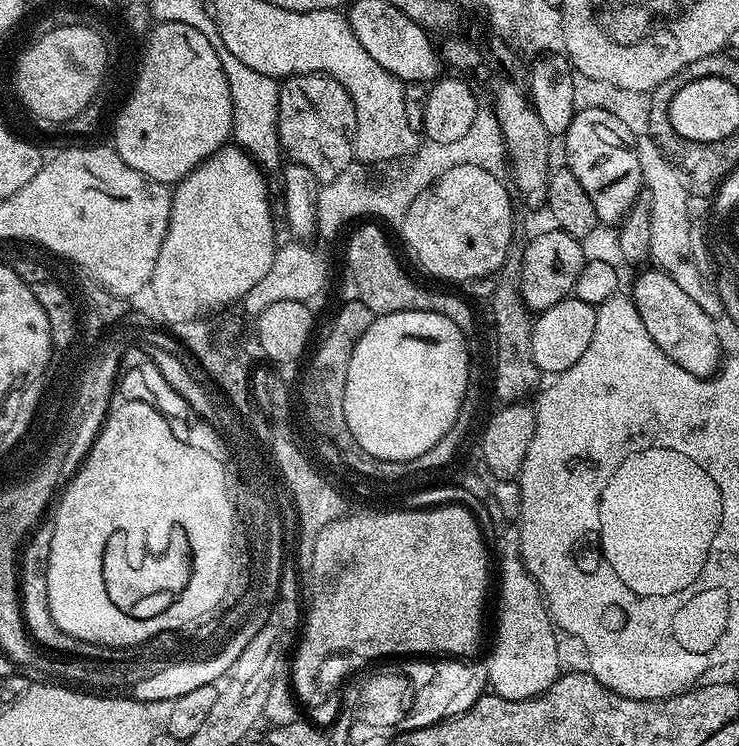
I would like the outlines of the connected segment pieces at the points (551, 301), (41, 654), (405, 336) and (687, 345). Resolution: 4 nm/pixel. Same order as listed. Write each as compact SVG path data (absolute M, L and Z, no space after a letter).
M559 230L540 232L524 248L524 257L518 263L520 293L524 305L533 313L544 312L550 306L569 299L573 295L578 274L582 274L585 258L581 241Z
M51 597L47 598L44 604L46 604L48 620L52 622L52 627L56 628L56 632L60 632L63 636L74 640L76 644L84 646L84 650L86 650L88 646L98 648L100 654L98 654L98 652L96 652L96 654L86 654L86 652L78 652L78 650L64 650L64 648L52 647L52 645L46 644L43 640L40 640L40 637L36 636L35 632L32 631L32 626L29 625L25 633L25 640L28 640L31 659L29 661L12 661L15 671L20 676L22 674L24 677L28 678L28 681L31 683L58 685L61 688L73 688L76 691L89 694L97 689L95 688L96 680L100 680L100 688L98 688L99 695L114 697L119 700L133 700L133 695L129 692L129 689L137 687L136 680L138 680L138 685L145 682L145 685L148 686L146 680L150 680L152 676L157 676L162 670L176 668L176 666L182 666L182 664L186 664L186 666L188 666L188 664L190 664L190 666L192 666L192 664L204 664L204 662L208 662L208 660L218 658L218 656L224 652L224 648L226 648L226 646L232 642L232 638L234 638L234 630L232 630L232 628L236 628L236 626L234 626L236 622L234 622L234 618L228 618L228 616L230 616L230 611L238 606L236 601L228 602L228 600L222 597L221 601L213 605L210 610L206 610L205 613L199 614L199 616L191 617L191 619L185 620L184 623L175 624L171 627L161 627L161 629L156 629L156 631L140 637L140 639L138 639L138 654L140 654L140 656L138 656L138 658L132 658L132 660L124 660L124 658L108 658L108 641L104 641L104 644L102 644L103 640L98 639L96 646L94 646L94 644L88 644L85 637L79 637L79 635L75 635L75 633L64 629L64 627L60 625L57 616L54 614L54 600Z
M406 310L377 315L355 347L355 360L348 372L348 420L360 444L376 456L413 456L426 454L446 434L458 418L467 393L470 357L468 342L442 314Z
M655 266L645 267L644 270L641 276L639 274L633 279L630 295L638 310L638 318L642 318L642 326L646 326L646 334L650 334L662 354L682 366L682 370L690 370L690 374L705 378L715 376L722 364L715 319L706 314L670 274Z

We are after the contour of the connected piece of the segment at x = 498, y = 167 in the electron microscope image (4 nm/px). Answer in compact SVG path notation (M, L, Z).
M494 111L478 113L480 116L474 114L474 123L470 130L466 130L466 134L462 134L462 138L458 138L458 142L434 142L425 139L420 149L403 165L404 173L393 180L384 180L379 184L378 181L356 172L357 170L349 170L343 172L337 180L323 185L317 196L317 233L321 237L332 236L343 224L348 224L359 216L399 222L403 220L417 194L426 191L434 181L442 178L446 170L454 170L454 166L478 166L490 174L503 177L509 171L509 160L499 119Z

